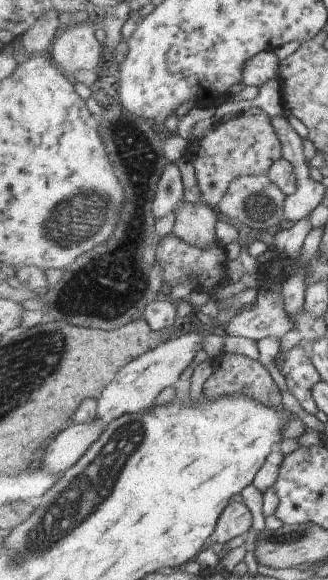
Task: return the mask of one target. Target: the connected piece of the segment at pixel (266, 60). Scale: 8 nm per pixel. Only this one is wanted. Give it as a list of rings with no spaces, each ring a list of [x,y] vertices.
[[[273,50],[262,52],[245,63],[242,82],[261,88],[272,81],[272,78],[280,77],[281,63],[279,56],[273,54]]]

